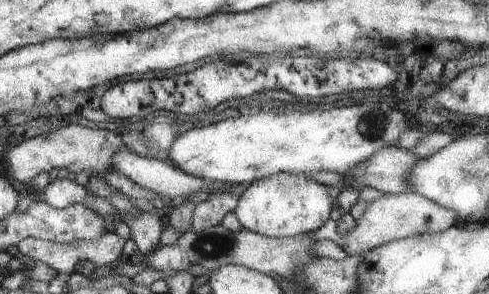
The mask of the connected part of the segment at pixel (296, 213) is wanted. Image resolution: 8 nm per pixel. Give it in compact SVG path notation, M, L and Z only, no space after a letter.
M278 172L251 182L234 210L242 226L268 237L294 237L319 230L329 220L331 200L327 185L316 182L312 175Z

